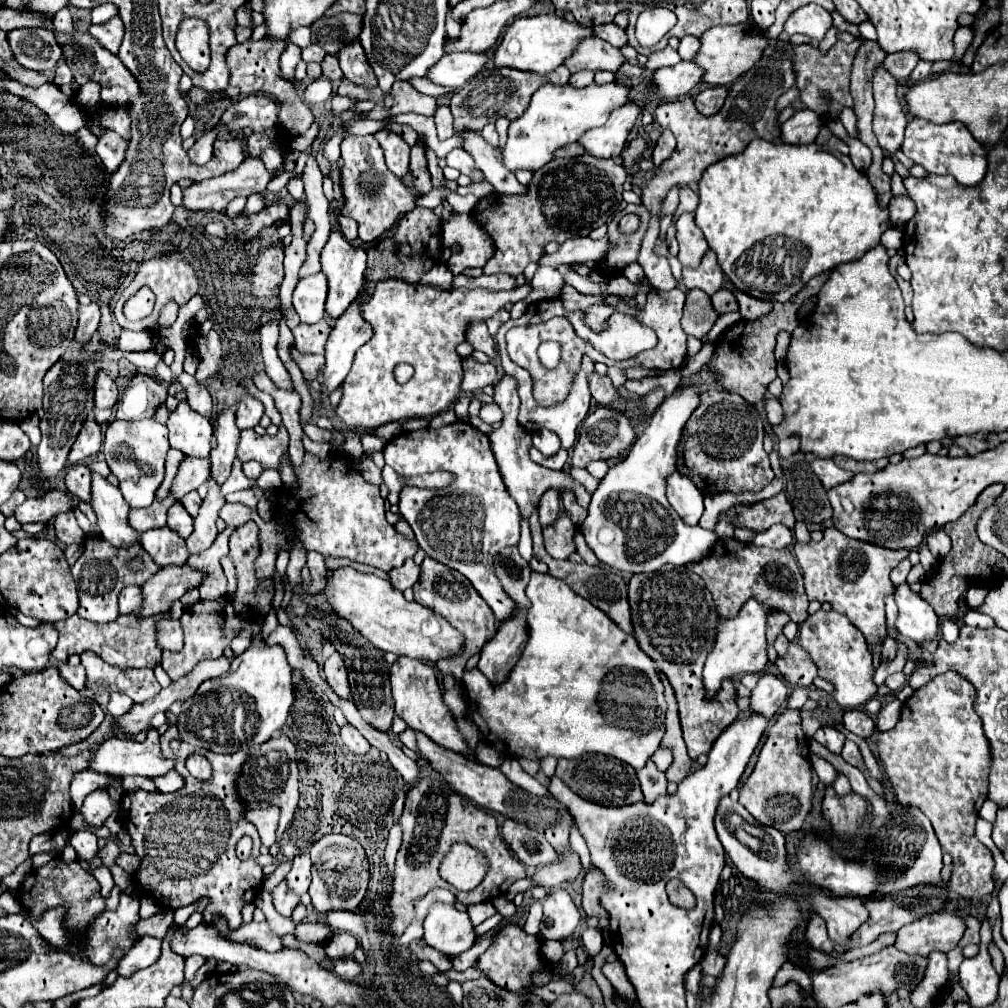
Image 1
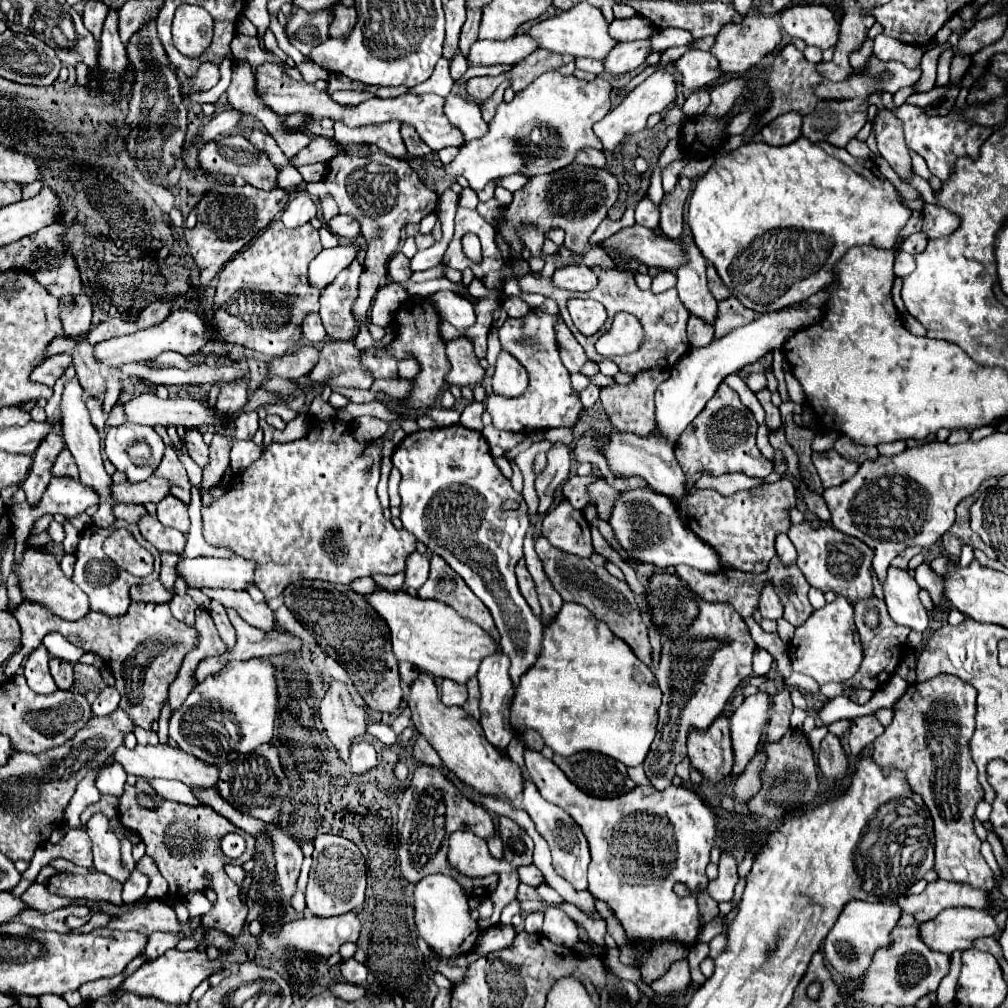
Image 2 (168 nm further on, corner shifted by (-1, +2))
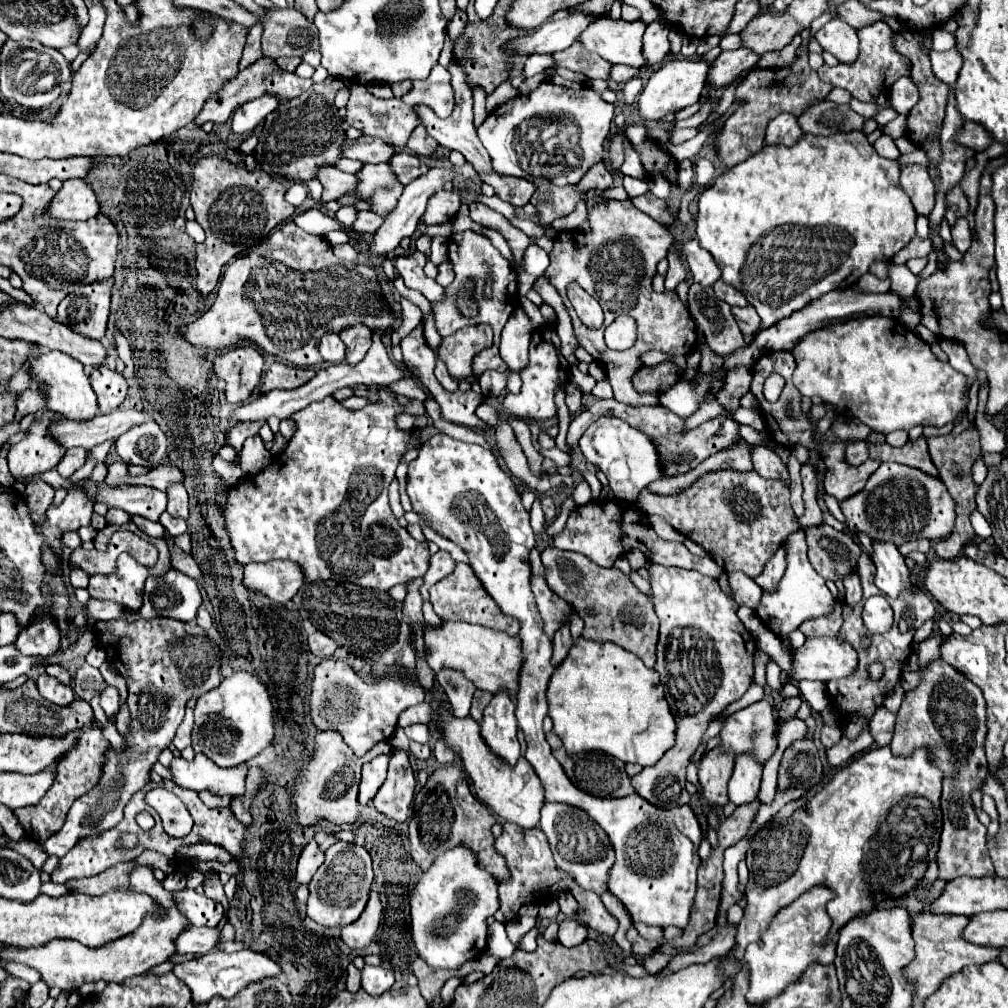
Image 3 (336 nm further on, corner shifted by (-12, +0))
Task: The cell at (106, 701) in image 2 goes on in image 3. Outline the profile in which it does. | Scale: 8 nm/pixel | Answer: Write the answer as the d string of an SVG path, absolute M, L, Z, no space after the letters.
M105 688L101 692L101 706L107 716L115 714L119 710L119 692L115 688Z

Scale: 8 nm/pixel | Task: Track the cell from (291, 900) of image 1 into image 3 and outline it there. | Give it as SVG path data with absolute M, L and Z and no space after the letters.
M311 840L299 858L295 872L295 881L297 884L309 884L309 880L313 878L313 874L317 872L317 868L325 862L325 852L319 848L319 844L315 840Z

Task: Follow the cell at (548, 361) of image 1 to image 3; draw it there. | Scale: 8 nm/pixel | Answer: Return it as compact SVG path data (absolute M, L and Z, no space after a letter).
M545 326L541 332L541 338L537 338L533 334L531 344L533 346L529 350L529 364L519 372L519 376L523 380L523 388L517 396L509 394L507 398L503 398L503 412L509 416L515 416L515 418L533 418L533 420L541 422L541 420L549 420L549 418L557 416L557 406L553 402L553 394L555 394L555 388L561 384L561 378L559 378L559 362L561 362L559 338L551 326Z

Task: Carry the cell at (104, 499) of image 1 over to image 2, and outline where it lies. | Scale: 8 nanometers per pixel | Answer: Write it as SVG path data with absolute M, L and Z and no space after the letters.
M76 378L66 382L66 386L64 386L64 394L62 394L62 402L60 402L60 422L64 426L64 442L80 468L80 482L88 484L90 488L96 488L96 494L100 496L100 504L98 504L96 514L92 516L92 524L96 524L98 528L108 528L116 522L116 516L112 512L112 508L116 506L116 502L112 500L112 478L104 470L102 454L100 454L100 434L96 432L96 428L90 422L88 410L84 404L84 390L80 388Z

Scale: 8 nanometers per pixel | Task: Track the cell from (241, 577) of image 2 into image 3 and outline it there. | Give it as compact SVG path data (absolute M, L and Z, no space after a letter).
M273 560L267 564L245 564L243 566L243 586L249 590L259 590L275 602L289 602L303 586L303 570L291 560Z

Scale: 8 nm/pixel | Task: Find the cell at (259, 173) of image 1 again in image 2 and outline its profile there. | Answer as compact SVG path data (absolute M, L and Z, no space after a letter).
M318 138L318 140L312 140L294 158L290 158L290 166L298 168L298 166L304 166L304 164L312 164L312 162L328 162L340 150L344 150L340 144L332 144L332 142L324 140L324 138Z

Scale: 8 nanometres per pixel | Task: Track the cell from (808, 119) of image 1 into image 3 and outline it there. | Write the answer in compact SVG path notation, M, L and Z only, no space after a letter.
M779 114L773 118L767 126L765 144L783 144L793 146L801 138L801 128L797 124L797 118L793 114Z

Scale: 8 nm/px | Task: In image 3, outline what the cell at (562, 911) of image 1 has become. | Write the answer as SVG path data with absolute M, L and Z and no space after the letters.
M565 920L565 922L559 924L557 942L561 942L563 946L567 946L567 948L579 946L585 940L587 940L587 928L581 922L577 922L577 920Z

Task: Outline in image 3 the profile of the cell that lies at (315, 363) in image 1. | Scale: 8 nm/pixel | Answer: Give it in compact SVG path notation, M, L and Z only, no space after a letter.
M407 376L407 378L403 378L403 380L395 382L395 384L391 384L391 388L393 388L397 394L401 394L401 396L409 396L409 398L415 398L415 400L419 400L419 402L423 402L423 400L427 398L427 394L425 394L425 390L421 388L421 384L419 384L415 378L411 378L411 376Z

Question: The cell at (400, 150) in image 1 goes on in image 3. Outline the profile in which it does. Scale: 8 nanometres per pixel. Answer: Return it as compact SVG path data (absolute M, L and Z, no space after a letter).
M351 84L349 92L351 92L351 96L347 102L345 122L353 128L363 130L363 134L367 134L367 136L379 136L397 148L403 148L407 144L411 132L421 124L421 118L419 118L419 114L415 114L415 108L401 102L401 98L391 98L391 100L375 98L373 94L367 92L367 88L363 84Z

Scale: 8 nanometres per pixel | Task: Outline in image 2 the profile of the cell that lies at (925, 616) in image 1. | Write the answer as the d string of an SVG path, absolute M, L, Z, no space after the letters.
M888 568L888 578L884 586L884 600L888 606L888 614L896 624L908 626L910 630L924 632L928 628L928 612L918 598L918 582L906 572L898 568Z

